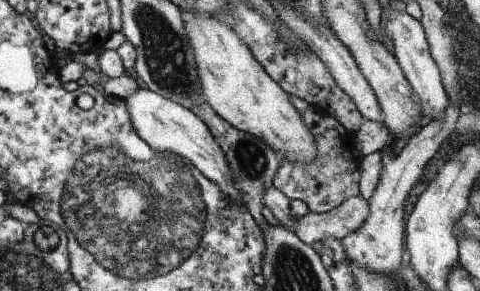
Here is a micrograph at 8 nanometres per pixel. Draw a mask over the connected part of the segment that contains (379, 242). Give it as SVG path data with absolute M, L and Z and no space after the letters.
M449 102L439 117L433 118L430 123L421 127L415 135L411 136L402 151L393 156L393 153L382 153L382 168L378 184L374 189L373 195L368 199L370 212L365 223L340 242L345 248L346 254L353 262L379 273L392 274L401 268L403 257L403 240L405 229L405 199L407 194L417 184L427 162L437 153L438 148L455 131L456 123L460 118L461 105Z

